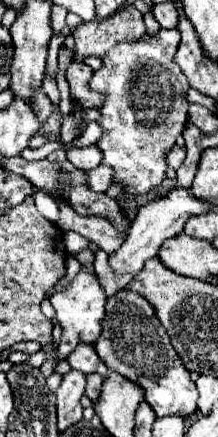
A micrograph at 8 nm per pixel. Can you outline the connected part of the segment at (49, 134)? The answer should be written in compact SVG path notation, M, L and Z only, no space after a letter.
M56 106L56 112L46 120L48 124L38 130L38 134L32 138L30 142L30 148L40 148L42 144L50 142L50 140L58 140L58 134L60 134L60 114L58 114L58 106Z

